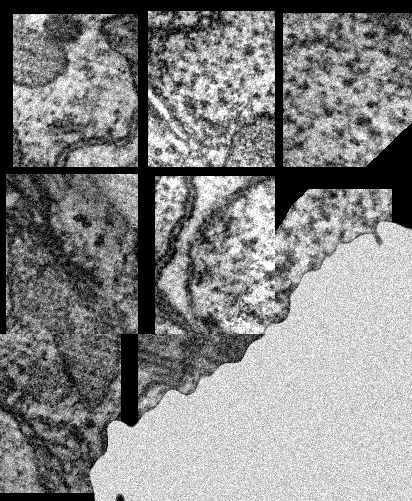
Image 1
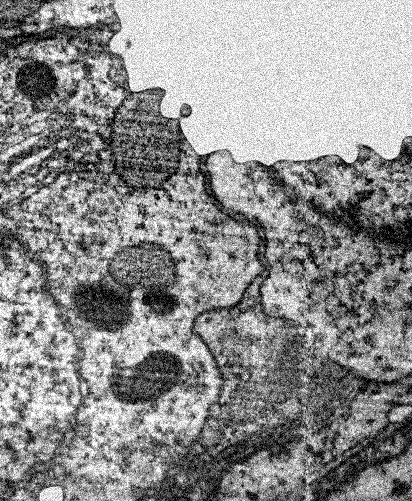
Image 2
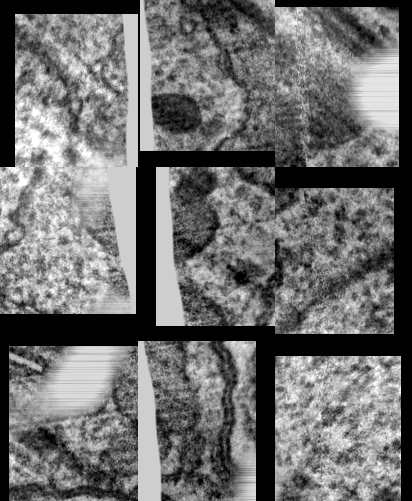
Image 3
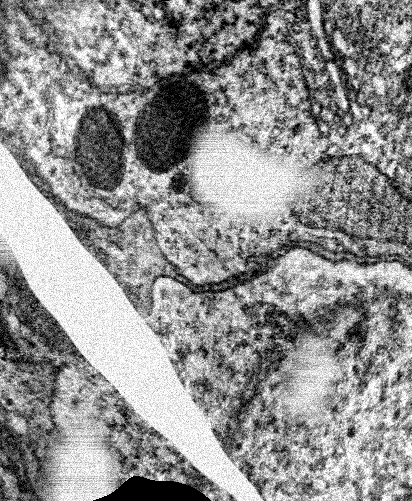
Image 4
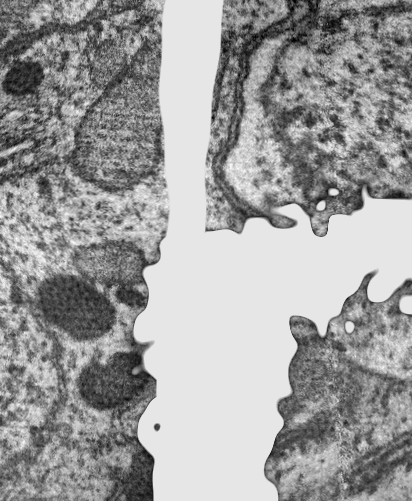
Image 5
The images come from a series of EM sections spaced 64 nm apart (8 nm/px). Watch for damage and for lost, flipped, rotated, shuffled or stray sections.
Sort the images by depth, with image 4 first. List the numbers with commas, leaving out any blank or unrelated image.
4, 5, 2, 1, 3

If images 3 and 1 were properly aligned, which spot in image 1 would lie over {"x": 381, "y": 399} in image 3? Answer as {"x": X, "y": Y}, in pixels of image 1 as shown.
{"x": 306, "y": 120}

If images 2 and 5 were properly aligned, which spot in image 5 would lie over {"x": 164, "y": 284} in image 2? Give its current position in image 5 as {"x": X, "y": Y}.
{"x": 137, "y": 285}

